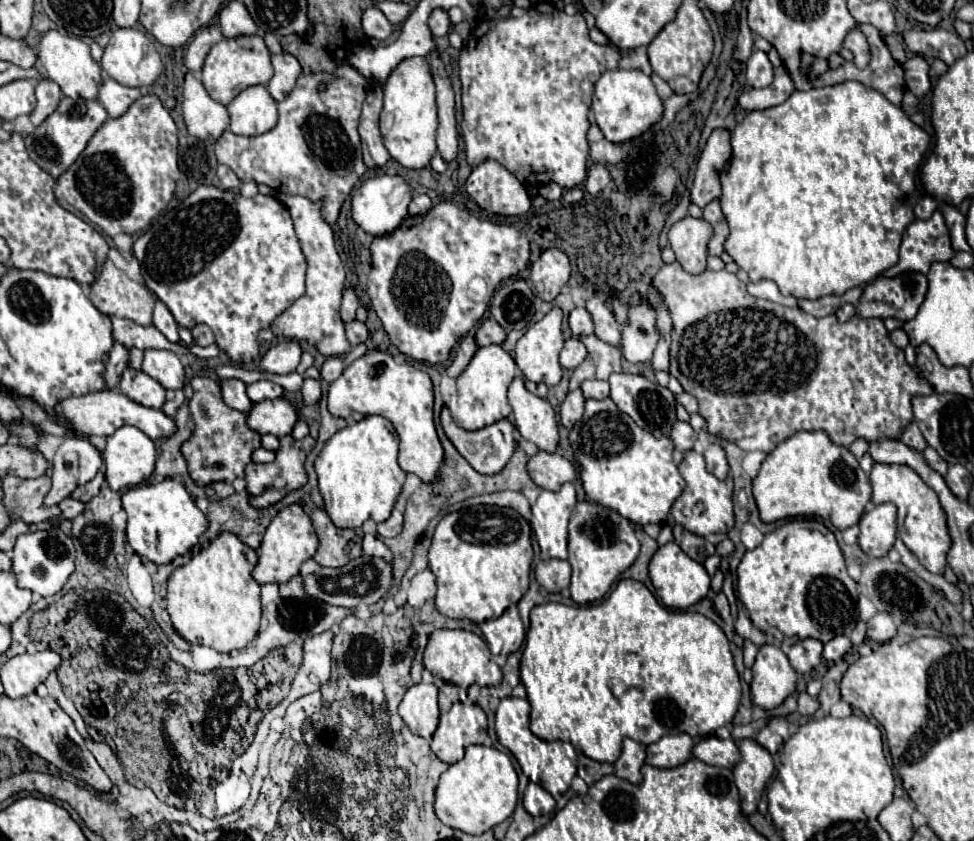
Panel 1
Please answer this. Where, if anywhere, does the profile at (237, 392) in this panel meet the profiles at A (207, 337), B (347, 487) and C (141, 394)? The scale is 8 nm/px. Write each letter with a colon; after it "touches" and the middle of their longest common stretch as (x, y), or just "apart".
A: apart
B: apart
C: apart

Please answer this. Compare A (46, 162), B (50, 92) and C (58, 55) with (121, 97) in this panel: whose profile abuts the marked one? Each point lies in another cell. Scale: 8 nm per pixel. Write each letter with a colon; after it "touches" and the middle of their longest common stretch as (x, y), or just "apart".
A: touches (104, 107)
B: apart
C: touches (99, 87)

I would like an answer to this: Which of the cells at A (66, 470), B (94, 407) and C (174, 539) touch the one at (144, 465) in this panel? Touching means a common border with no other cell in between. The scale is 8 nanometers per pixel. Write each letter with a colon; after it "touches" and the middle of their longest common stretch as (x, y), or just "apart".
A: touches (103, 461)
B: touches (136, 428)
C: touches (131, 487)

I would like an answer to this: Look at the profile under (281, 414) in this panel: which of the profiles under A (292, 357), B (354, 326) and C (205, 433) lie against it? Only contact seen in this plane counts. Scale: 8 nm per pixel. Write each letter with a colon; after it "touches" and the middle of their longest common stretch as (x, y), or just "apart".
A: apart
B: apart
C: touches (250, 426)

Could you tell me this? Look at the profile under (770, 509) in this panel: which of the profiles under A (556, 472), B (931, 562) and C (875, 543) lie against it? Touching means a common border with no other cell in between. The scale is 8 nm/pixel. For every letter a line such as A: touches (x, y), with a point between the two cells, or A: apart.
A: apart
B: touches (870, 488)
C: touches (862, 514)

